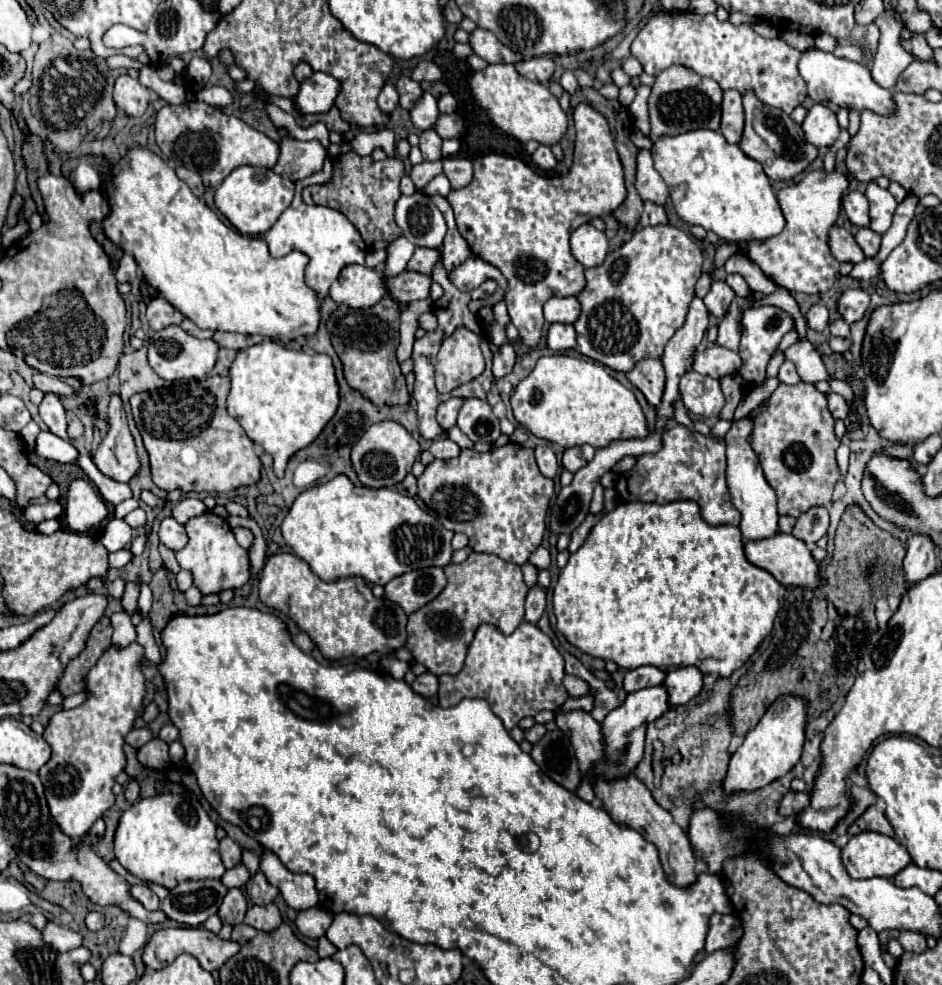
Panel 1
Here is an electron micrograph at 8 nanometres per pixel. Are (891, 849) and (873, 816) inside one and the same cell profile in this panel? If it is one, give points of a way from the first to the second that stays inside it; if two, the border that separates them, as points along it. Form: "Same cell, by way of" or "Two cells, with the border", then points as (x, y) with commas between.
Two cells, with the border (851, 837), (856, 836), (857, 834), (861, 834), (861, 832), (879, 832), (879, 834), (885, 834), (885, 836), (891, 836), (891, 838), (896, 839)

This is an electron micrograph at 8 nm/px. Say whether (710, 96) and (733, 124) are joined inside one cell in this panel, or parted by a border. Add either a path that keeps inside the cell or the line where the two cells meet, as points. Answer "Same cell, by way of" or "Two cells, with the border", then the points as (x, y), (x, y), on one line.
Two cells, with the border (720, 131), (720, 121), (722, 114), (721, 104), (724, 92)

